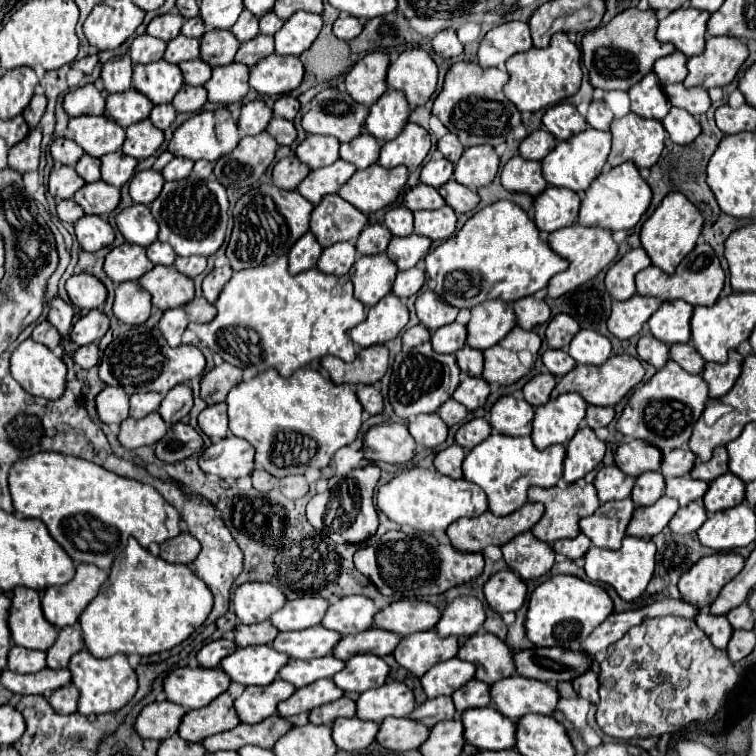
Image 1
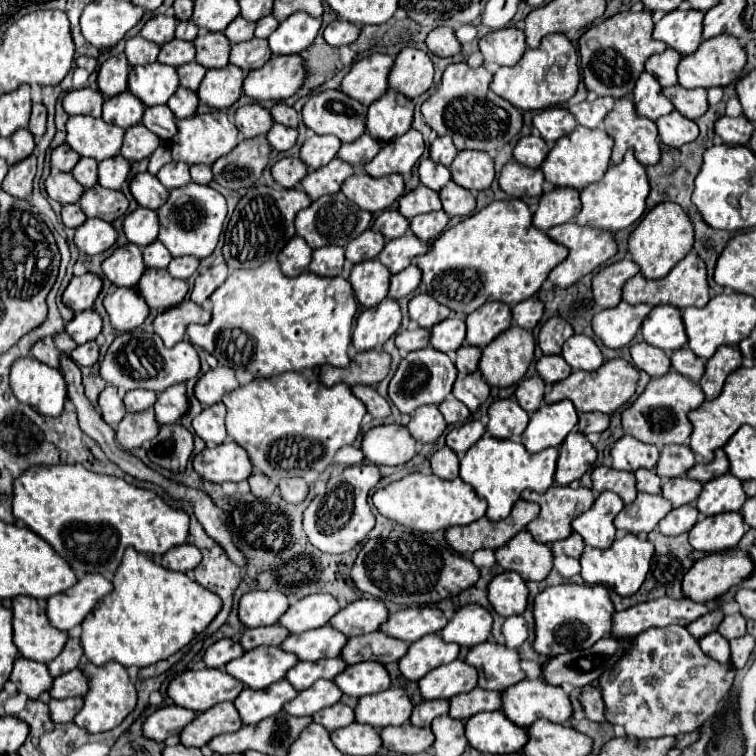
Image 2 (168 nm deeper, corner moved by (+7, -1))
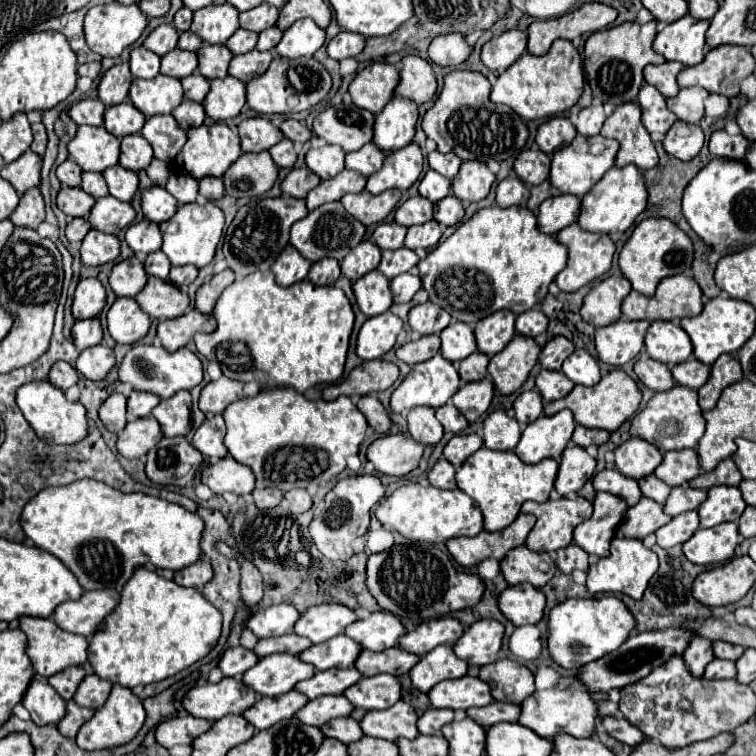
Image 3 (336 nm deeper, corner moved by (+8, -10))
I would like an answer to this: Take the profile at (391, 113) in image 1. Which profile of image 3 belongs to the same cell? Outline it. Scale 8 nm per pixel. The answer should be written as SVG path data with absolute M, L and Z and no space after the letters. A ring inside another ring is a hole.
M392 97L392 101L382 109L382 113L376 115L374 143L386 153L402 149L404 145L412 143L416 121L418 105L408 99Z

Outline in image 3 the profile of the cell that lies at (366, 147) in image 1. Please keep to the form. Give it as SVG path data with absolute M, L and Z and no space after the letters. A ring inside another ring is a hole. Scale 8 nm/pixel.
M368 143L354 153L346 153L346 167L368 177L382 167L384 157L386 157L384 151L380 151L374 143Z

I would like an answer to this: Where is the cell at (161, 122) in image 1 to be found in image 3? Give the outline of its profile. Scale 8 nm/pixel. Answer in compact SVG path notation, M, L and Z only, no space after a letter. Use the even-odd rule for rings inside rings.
M172 115L148 117L140 135L144 135L144 139L152 145L154 157L164 159L166 163L170 163L186 143L186 133L178 127Z

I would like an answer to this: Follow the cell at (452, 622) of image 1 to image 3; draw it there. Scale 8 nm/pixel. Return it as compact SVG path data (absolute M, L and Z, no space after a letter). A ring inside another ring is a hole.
M480 619L472 623L464 635L454 643L456 657L464 659L470 665L488 665L496 661L496 655L502 647L504 625L494 619Z

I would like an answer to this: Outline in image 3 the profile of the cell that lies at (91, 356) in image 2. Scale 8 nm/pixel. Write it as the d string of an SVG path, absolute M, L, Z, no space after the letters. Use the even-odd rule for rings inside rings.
M94 345L80 353L76 361L76 369L92 381L100 381L114 367L114 351L106 345Z

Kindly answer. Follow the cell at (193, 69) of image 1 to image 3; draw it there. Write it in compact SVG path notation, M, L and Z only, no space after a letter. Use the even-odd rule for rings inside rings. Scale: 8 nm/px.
M192 73L192 75L182 79L182 87L184 87L184 97L186 99L202 101L206 97L206 93L210 91L210 81L204 79L200 73Z

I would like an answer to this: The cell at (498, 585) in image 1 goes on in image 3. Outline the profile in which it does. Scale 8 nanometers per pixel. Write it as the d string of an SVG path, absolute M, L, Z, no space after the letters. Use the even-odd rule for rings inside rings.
M528 583L506 587L498 597L498 609L508 621L518 625L536 625L542 619L546 597Z

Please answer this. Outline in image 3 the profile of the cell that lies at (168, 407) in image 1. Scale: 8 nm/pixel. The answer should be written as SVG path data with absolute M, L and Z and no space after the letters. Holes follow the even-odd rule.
M178 391L170 399L162 399L152 415L162 427L164 437L178 437L186 435L192 427L192 411L190 411L190 393L188 391Z

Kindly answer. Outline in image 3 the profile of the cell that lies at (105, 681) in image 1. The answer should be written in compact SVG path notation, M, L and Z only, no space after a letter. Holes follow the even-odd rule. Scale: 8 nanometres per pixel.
M114 685L110 697L106 699L106 703L102 707L98 707L94 711L94 717L80 727L80 731L76 735L76 743L82 749L88 749L88 751L104 749L104 747L116 747L116 745L128 743L140 731L140 727L144 723L144 717L146 717L146 713L144 713L142 701L128 687Z

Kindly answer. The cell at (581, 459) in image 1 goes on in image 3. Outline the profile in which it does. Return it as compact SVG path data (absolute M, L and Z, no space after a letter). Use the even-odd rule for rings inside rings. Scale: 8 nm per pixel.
M578 445L564 449L554 489L564 497L572 491L580 491L582 485L594 475L596 461Z

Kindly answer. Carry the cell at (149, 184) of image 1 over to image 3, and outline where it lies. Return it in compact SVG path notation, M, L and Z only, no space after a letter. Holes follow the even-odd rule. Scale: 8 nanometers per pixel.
M148 187L142 189L142 213L148 221L162 223L170 219L178 209L178 201L164 187Z

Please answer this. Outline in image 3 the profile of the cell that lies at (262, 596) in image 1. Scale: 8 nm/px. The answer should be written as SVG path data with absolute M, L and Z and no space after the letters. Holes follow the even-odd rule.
M272 605L266 609L260 609L256 613L252 613L246 621L246 627L258 637L278 637L278 635L286 635L292 633L296 619L300 617L300 613L292 607L292 605Z

